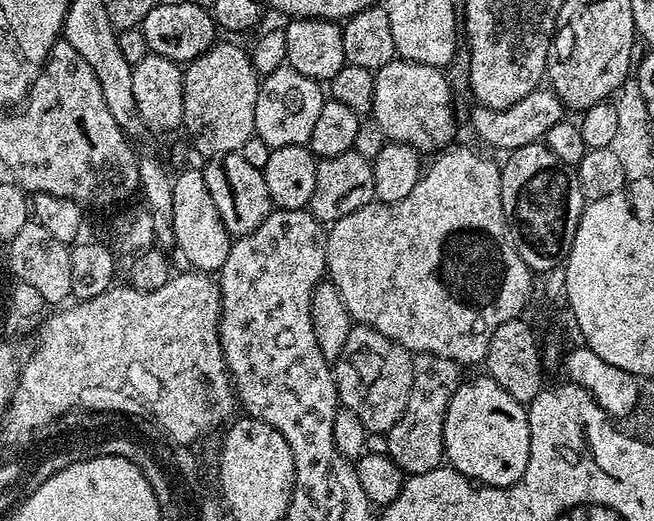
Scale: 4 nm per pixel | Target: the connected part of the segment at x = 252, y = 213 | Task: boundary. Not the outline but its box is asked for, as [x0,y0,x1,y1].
[202,152,274,238]

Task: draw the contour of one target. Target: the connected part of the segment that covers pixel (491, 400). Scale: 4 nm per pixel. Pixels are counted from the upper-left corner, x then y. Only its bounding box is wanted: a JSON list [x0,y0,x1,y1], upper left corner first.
[444,374,532,488]

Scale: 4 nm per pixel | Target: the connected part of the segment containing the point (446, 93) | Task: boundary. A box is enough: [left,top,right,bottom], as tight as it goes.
[370,59,456,154]

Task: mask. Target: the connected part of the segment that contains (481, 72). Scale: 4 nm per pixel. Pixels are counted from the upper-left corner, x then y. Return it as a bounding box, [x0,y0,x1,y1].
[462,4,548,109]

